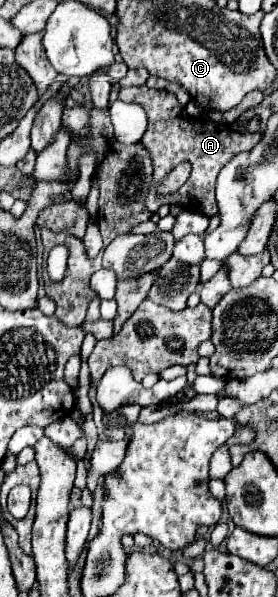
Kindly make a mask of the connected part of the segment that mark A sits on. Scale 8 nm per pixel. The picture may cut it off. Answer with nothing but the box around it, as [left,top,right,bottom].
[119,86,261,216]

